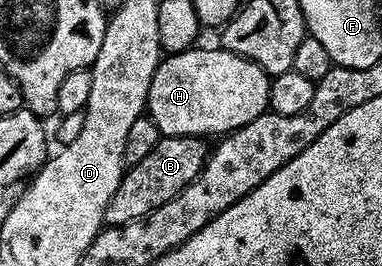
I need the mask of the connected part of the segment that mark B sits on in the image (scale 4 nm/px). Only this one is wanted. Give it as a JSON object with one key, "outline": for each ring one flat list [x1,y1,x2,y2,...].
{"outline":[[201,136,191,138,167,138,162,137,155,149,150,152,139,164,128,167,121,175,119,188,115,188,115,196,107,200,105,209,105,226,122,226,128,222,134,222,137,218,146,218,155,208,167,204,187,184,191,184,199,176,199,172,205,167,205,159,208,158,210,147,205,146,206,139]]}

